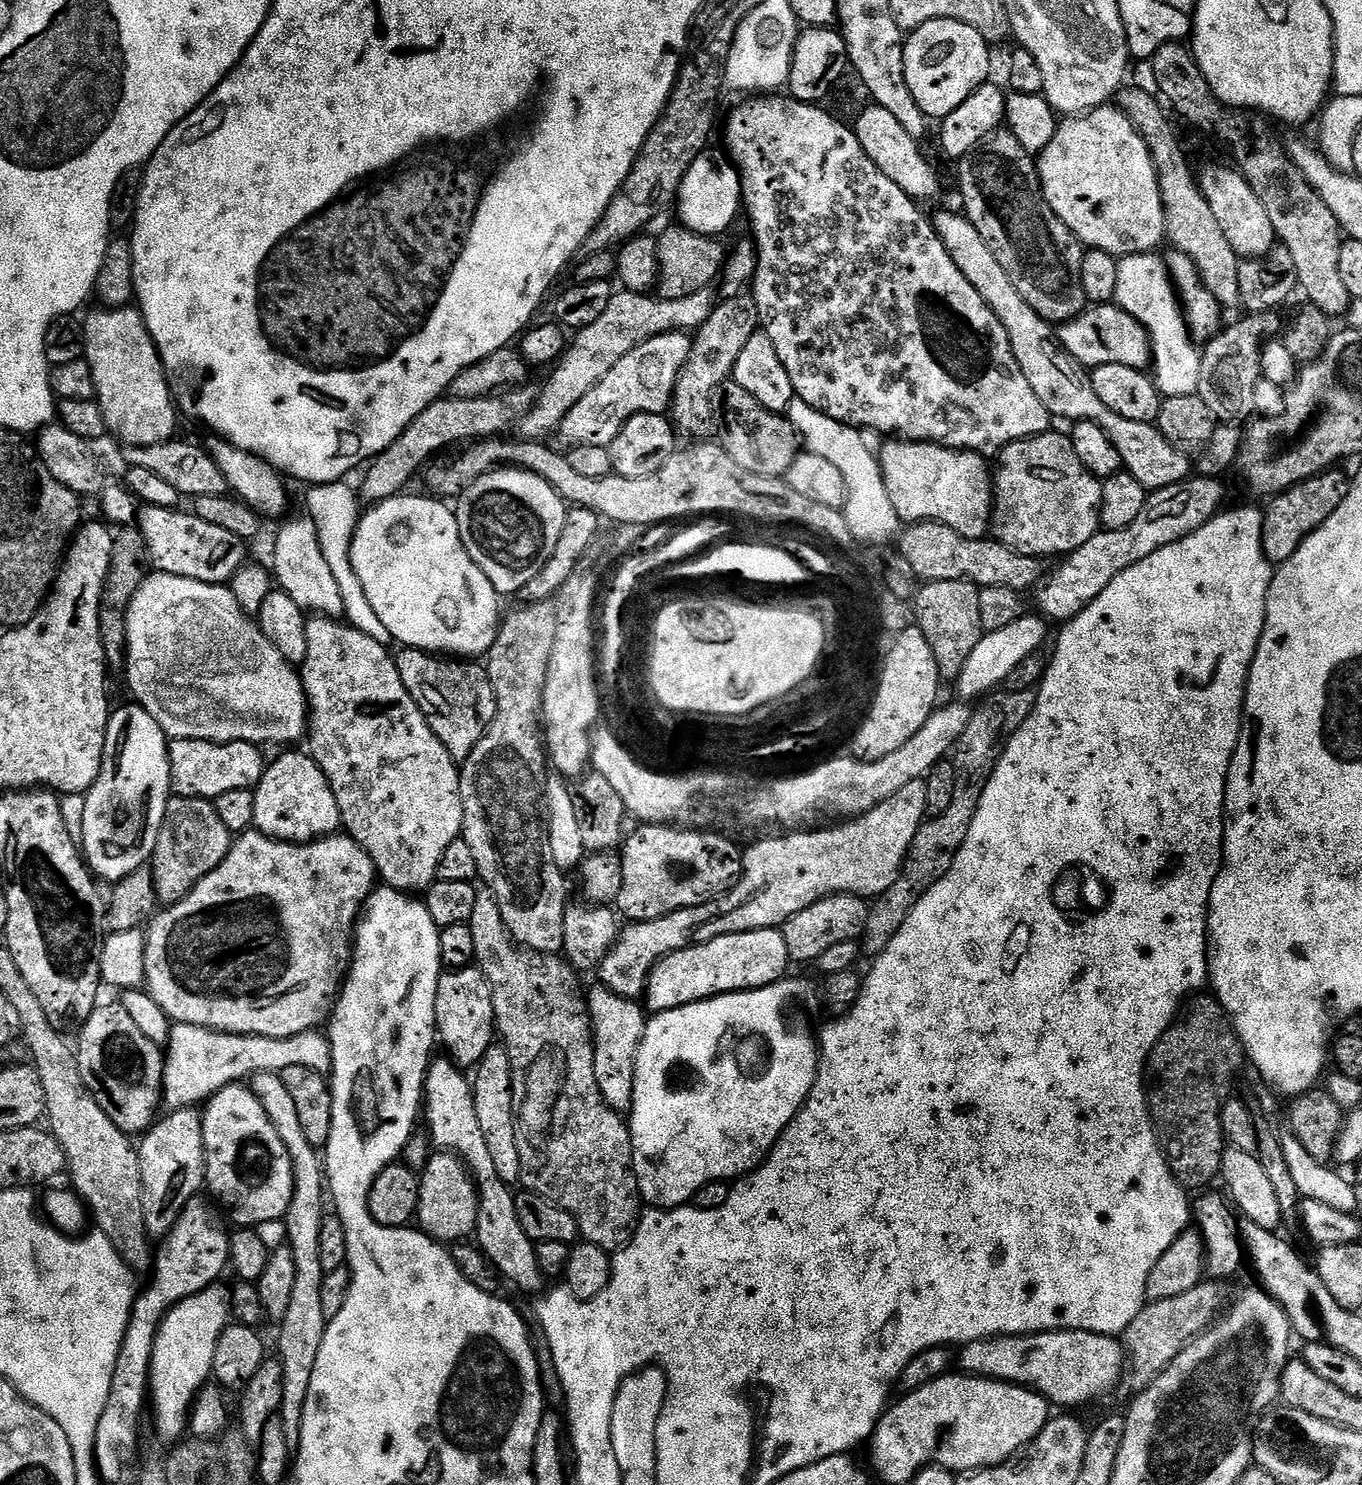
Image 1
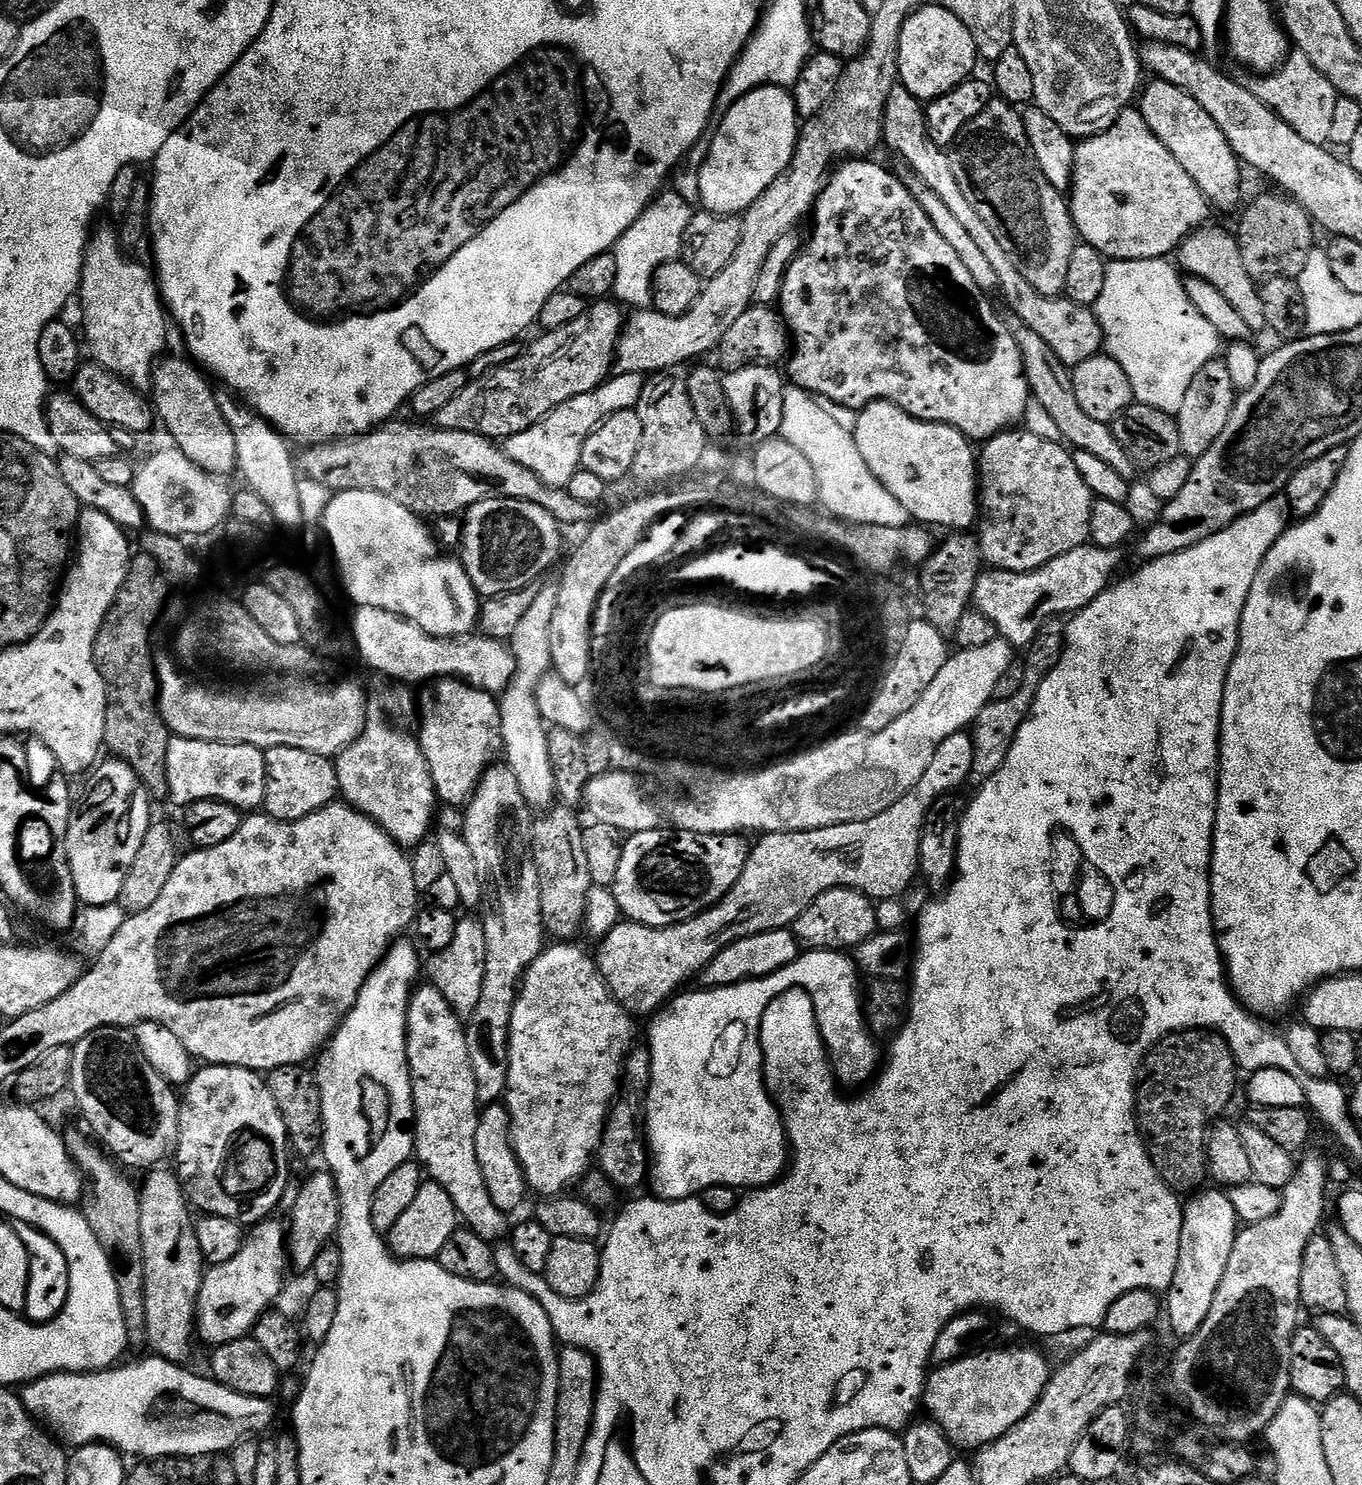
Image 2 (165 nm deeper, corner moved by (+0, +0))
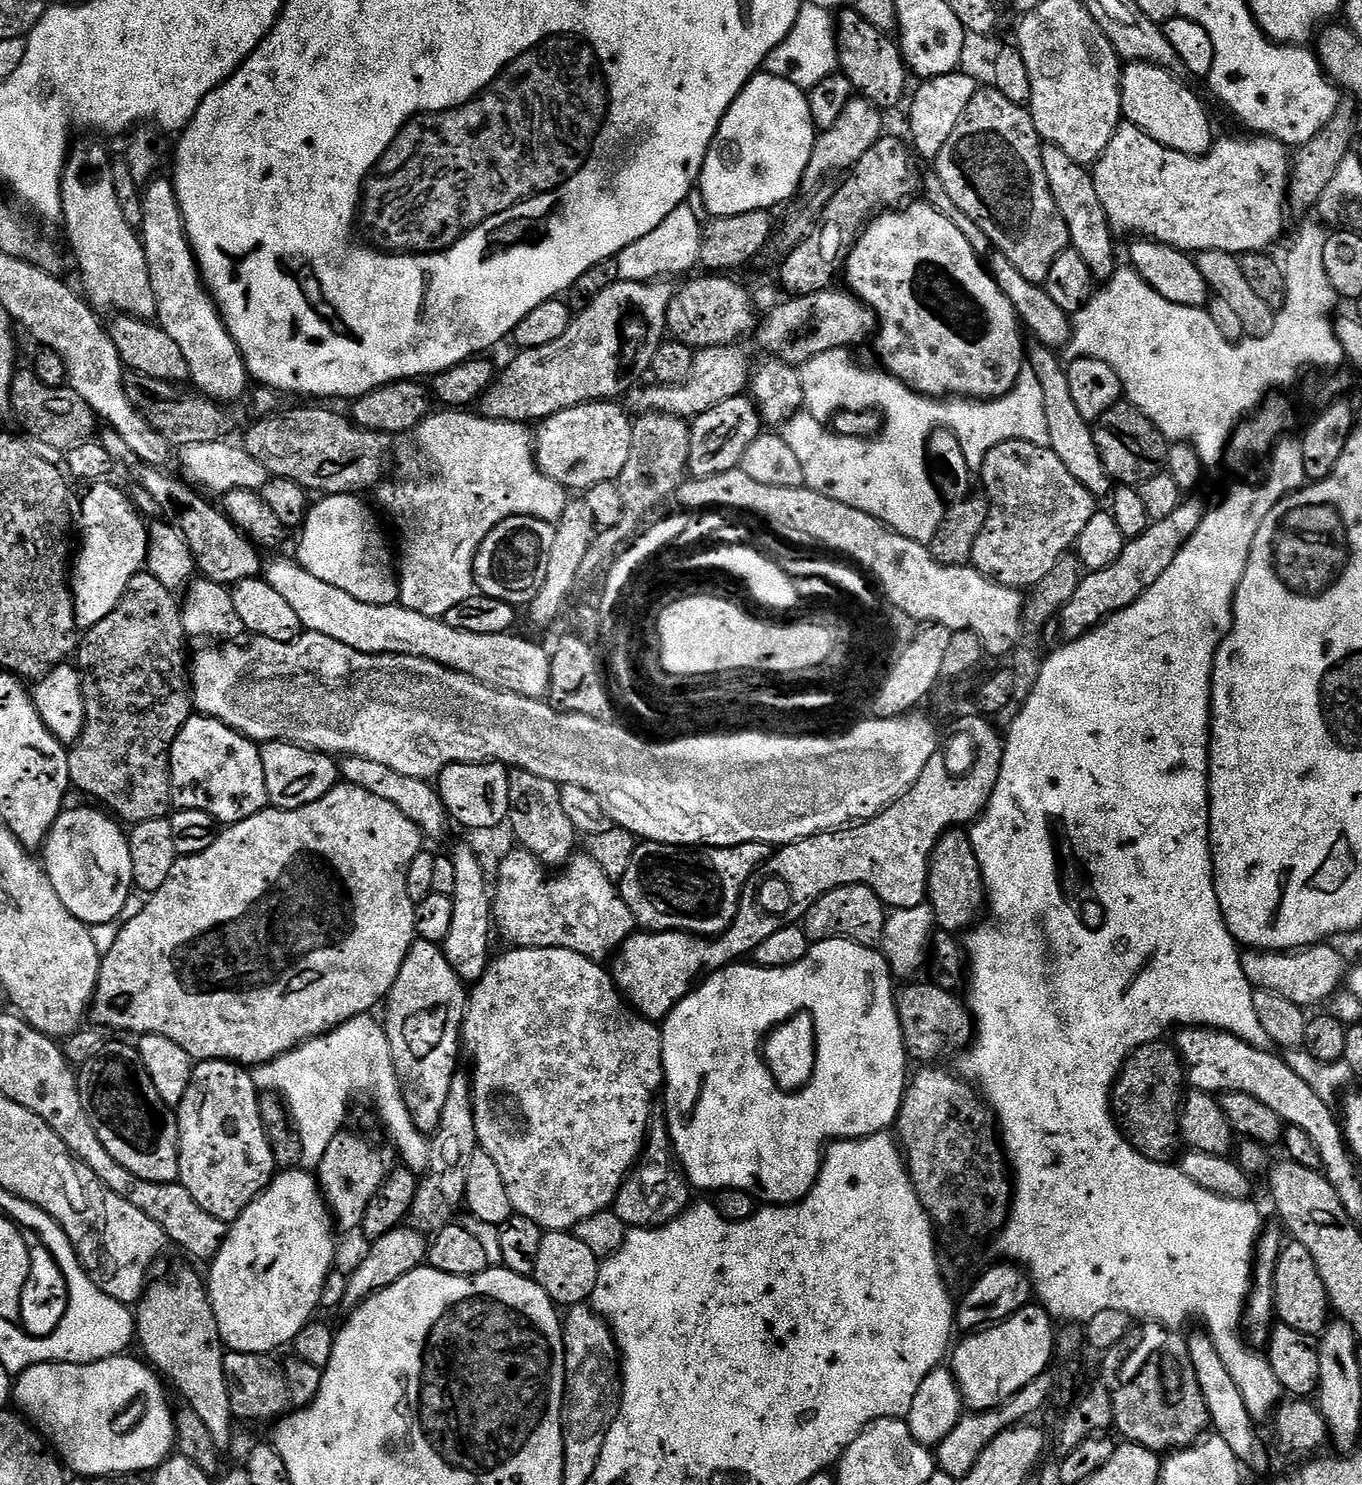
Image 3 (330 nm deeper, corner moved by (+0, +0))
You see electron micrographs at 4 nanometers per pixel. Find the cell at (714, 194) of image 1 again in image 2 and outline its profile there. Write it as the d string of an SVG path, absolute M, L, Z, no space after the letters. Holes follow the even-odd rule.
M769 86L746 94L731 104L723 115L720 129L712 136L710 154L700 171L700 204L718 216L734 216L747 212L748 207L788 169L796 149L798 113L793 93L788 88Z

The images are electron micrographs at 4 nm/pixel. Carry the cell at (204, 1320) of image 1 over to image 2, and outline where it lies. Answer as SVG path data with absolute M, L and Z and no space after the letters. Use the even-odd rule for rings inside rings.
M276 1218L261 1220L251 1229L250 1238L245 1239L242 1250L238 1250L238 1254L234 1254L234 1258L230 1258L230 1262L222 1262L205 1271L196 1307L196 1330L199 1339L201 1341L204 1339L208 1346L215 1346L241 1340L243 1336L249 1335L260 1315L275 1305L272 1303L279 1298L280 1291L284 1288L284 1275L287 1272L290 1272L290 1261L285 1225L280 1225Z

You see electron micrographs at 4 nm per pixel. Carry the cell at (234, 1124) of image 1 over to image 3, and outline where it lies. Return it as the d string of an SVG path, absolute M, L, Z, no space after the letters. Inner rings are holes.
M201 1060L192 1069L190 1086L178 1109L180 1126L180 1179L178 1183L190 1190L190 1198L214 1214L214 1218L225 1222L237 1220L267 1190L277 1175L276 1159L260 1117L260 1097L252 1073L247 1067L234 1064L230 1060Z

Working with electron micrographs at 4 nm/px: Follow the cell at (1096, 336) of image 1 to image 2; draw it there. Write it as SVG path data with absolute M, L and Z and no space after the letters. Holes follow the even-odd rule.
M903 86L892 88L890 98L886 98L883 143L886 148L888 144L890 151L897 152L908 163L907 167L910 171L926 187L934 190L934 194L938 194L938 198L942 198L944 205L958 217L958 222L962 222L962 227L970 233L970 238L974 238L976 245L982 249L994 274L998 274L1000 288L1002 292L1005 292L1004 298L1012 307L1011 311L1023 324L1030 326L1030 330L1034 330L1034 334L1039 334L1050 345L1050 350L1054 350L1054 354L1064 365L1071 370L1077 368L1082 362L1086 362L1086 358L1101 355L1104 348L1104 331L1095 311L1086 306L1078 306L1078 302L1067 298L1053 298L1046 294L1038 294L1038 290L1034 290L1034 286L1030 286L1030 282L1026 282L1026 278L1022 278L1022 274L1018 270L1018 266L1014 266L1010 254L1006 254L1006 250L1002 250L1002 245L999 244L998 238L994 238L990 226L986 226L986 222L982 222L982 218L978 218L974 206L970 206L966 194L962 194L957 180L954 179L954 170L950 170L948 152L940 148L938 142L934 142L934 138L930 138L925 105Z

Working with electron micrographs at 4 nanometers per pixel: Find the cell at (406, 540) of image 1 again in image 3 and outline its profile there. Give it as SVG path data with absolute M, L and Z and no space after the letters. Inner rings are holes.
M356 494L325 495L311 505L300 536L300 549L294 553L298 563L316 578L346 590L351 597L376 607L395 604L400 599L400 581L394 567L394 552L384 541L376 516Z

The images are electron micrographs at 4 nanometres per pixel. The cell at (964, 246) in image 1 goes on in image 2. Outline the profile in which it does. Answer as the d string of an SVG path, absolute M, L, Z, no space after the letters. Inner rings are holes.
M1015 314L1009 315L1006 323L1022 354L1024 376L1028 380L1031 399L1040 404L1046 414L1050 414L1050 418L1054 418L1054 426L1060 432L1061 441L1075 450L1087 450L1089 454L1096 455L1100 461L1106 462L1114 471L1122 474L1122 478L1131 481L1134 476L1132 456L1115 437L1109 425L1094 422L1094 418L1090 418L1090 414L1085 414L1082 406L1078 406L1078 398L1074 398L1072 393L1074 382L1070 369L1056 357L1054 350L1050 350L1050 345L1044 339L1039 334L1034 334L1034 330L1030 330L1030 326L1023 324Z

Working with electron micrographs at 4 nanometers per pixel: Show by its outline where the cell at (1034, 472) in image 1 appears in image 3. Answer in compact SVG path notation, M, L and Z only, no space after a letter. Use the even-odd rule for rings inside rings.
M1011 440L994 446L994 450L990 450L990 454L986 454L986 462L978 470L978 476L984 479L984 484L988 487L986 495L990 504L990 514L986 518L986 526L982 526L982 534L978 534L978 538L974 542L974 554L970 561L971 567L978 569L983 576L990 578L996 584L1001 584L1007 588L1030 590L1035 584L1042 582L1042 578L1046 578L1046 574L1050 574L1050 570L1054 570L1055 564L1061 558L1073 551L1076 539L1082 534L1082 530L1086 530L1086 522L1090 522L1090 518L1098 511L1097 497L1093 496L1090 490L1086 490L1086 486L1082 486L1082 482L1078 482L1078 478L1074 478L1074 474L1070 474L1070 470L1066 470L1062 458L1058 458L1058 454L1054 454L1051 448L1043 448L1025 440Z

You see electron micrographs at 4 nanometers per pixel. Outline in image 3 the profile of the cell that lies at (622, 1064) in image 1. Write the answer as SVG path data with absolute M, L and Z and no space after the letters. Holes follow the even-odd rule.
M653 1107L648 1123L648 1134L644 1137L644 1151L635 1168L629 1172L618 1190L614 1211L629 1229L661 1228L676 1220L690 1207L690 1185L681 1169L674 1163L672 1141L663 1107Z

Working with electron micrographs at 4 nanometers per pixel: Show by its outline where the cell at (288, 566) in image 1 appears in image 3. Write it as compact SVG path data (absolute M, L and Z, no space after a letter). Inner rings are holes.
M157 178L143 189L144 217L138 229L140 243L144 245L146 266L150 270L150 286L154 286L156 303L155 323L159 324L182 349L190 384L209 400L232 406L235 400L249 395L250 377L242 354L234 338L220 317L212 293L200 275L200 265L192 253L192 243L186 234L186 222L178 202L176 187L171 179Z

